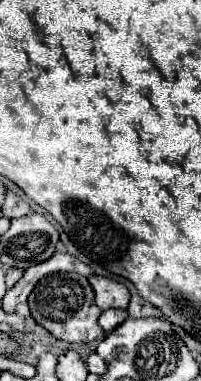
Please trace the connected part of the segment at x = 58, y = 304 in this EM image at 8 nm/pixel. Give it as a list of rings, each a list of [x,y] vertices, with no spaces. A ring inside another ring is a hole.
[[[49,274],[41,278],[33,292],[29,294],[29,308],[35,322],[41,324],[59,340],[89,344],[105,338],[105,332],[97,324],[101,310],[93,300],[93,288],[81,274]]]

